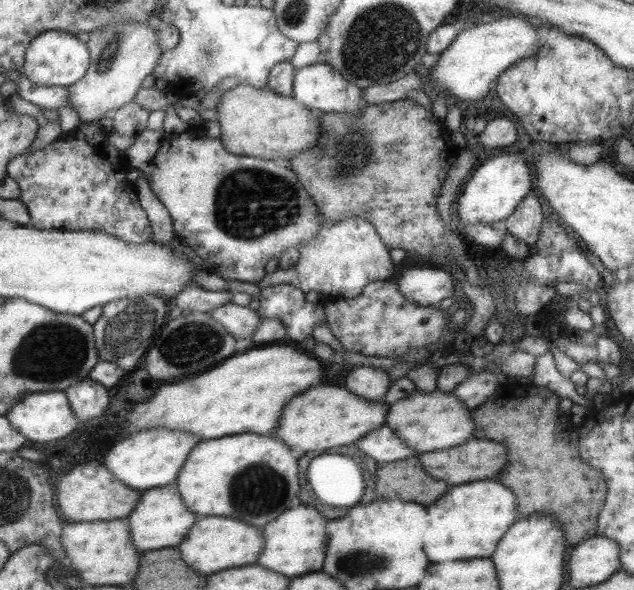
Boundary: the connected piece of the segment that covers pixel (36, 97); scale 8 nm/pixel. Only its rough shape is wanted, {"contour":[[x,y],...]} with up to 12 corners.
{"contour":[[21,70],[18,94],[41,109],[67,106],[66,86],[39,86]]}

